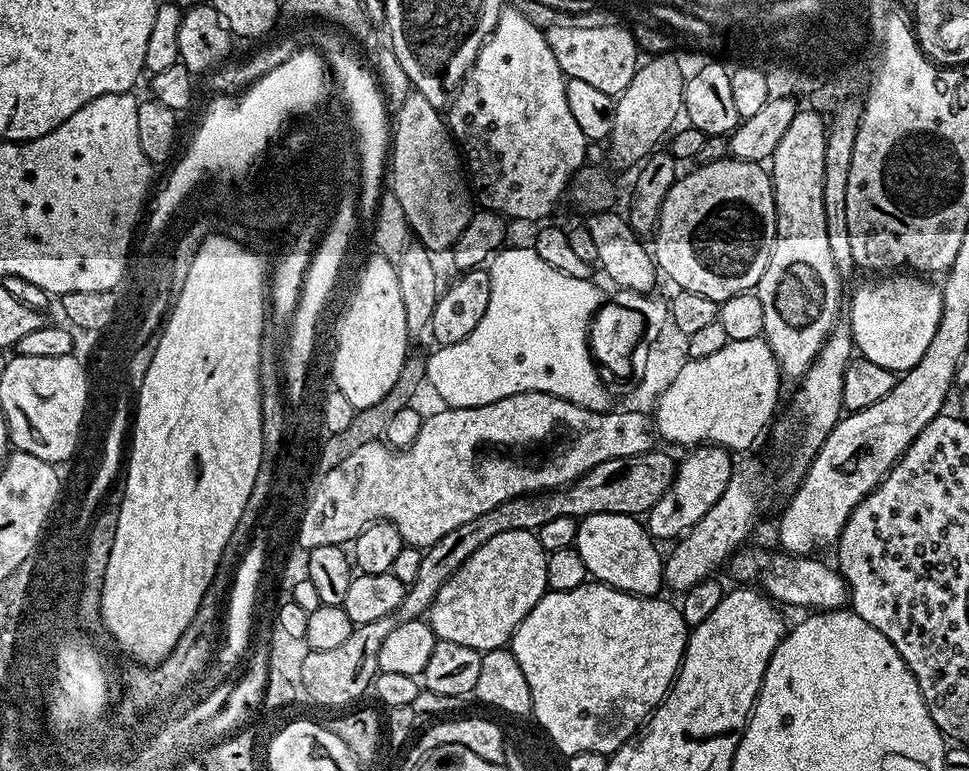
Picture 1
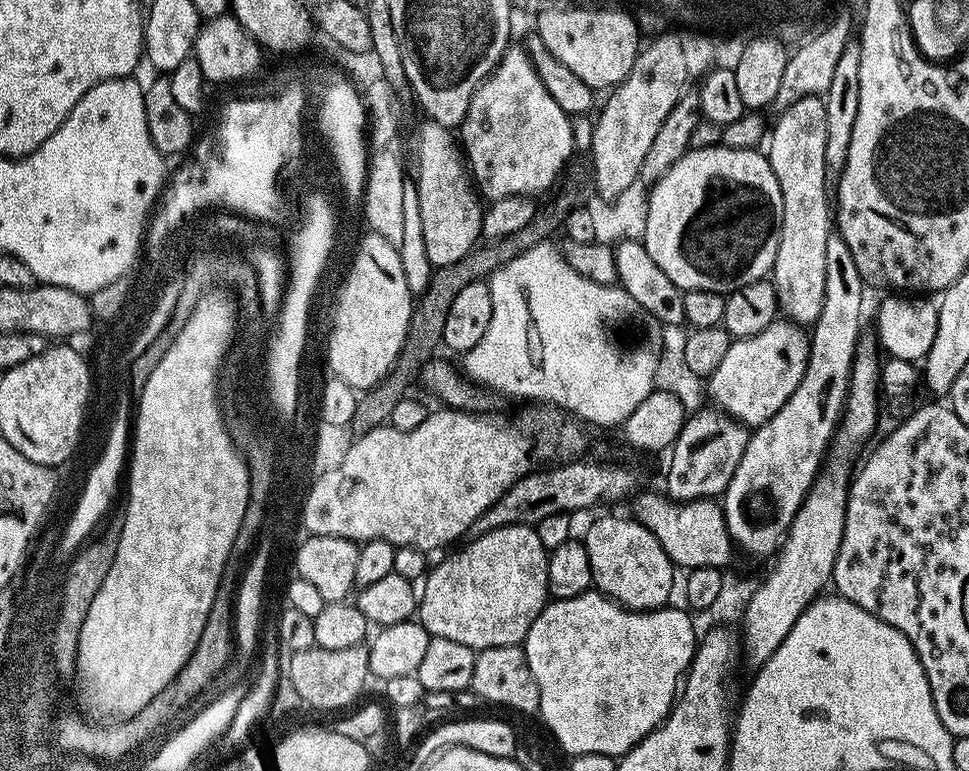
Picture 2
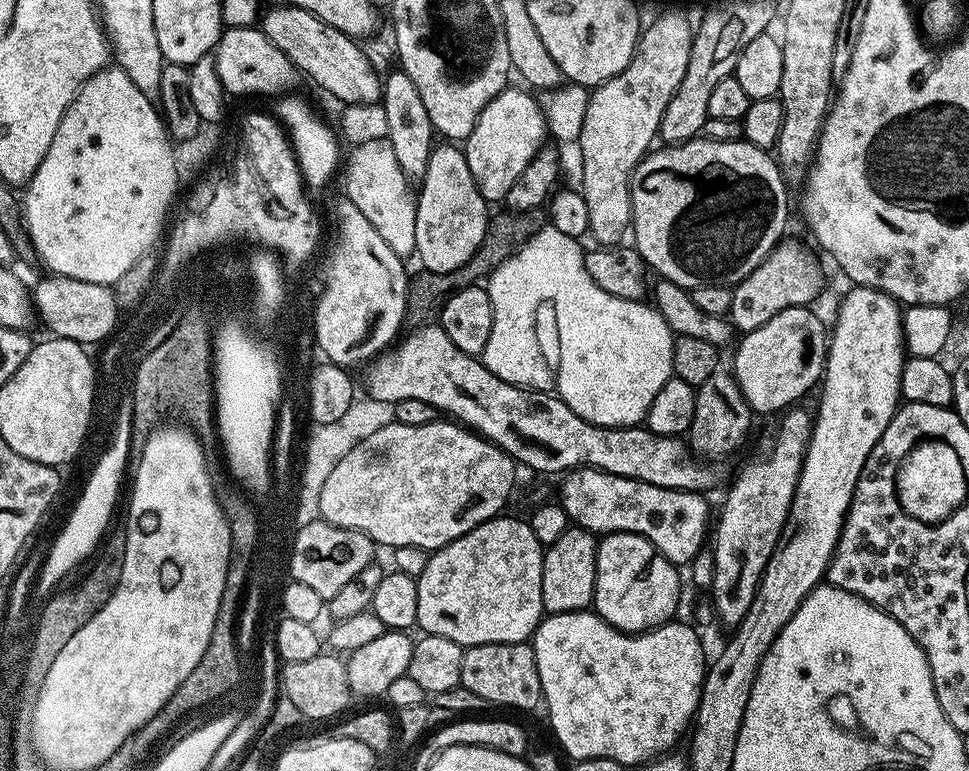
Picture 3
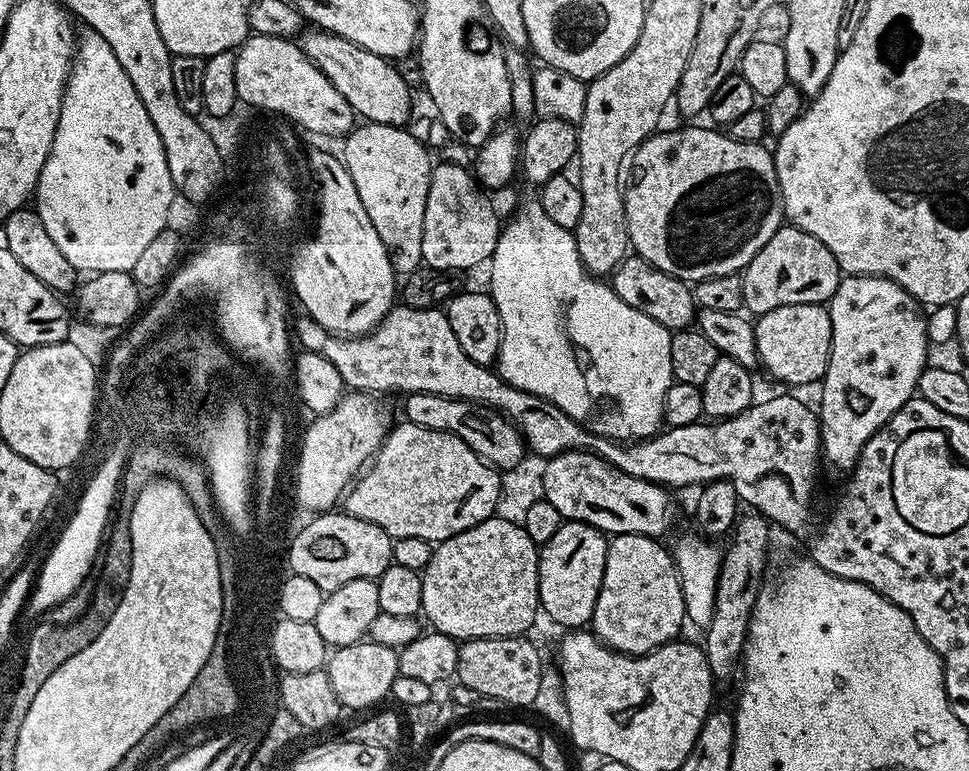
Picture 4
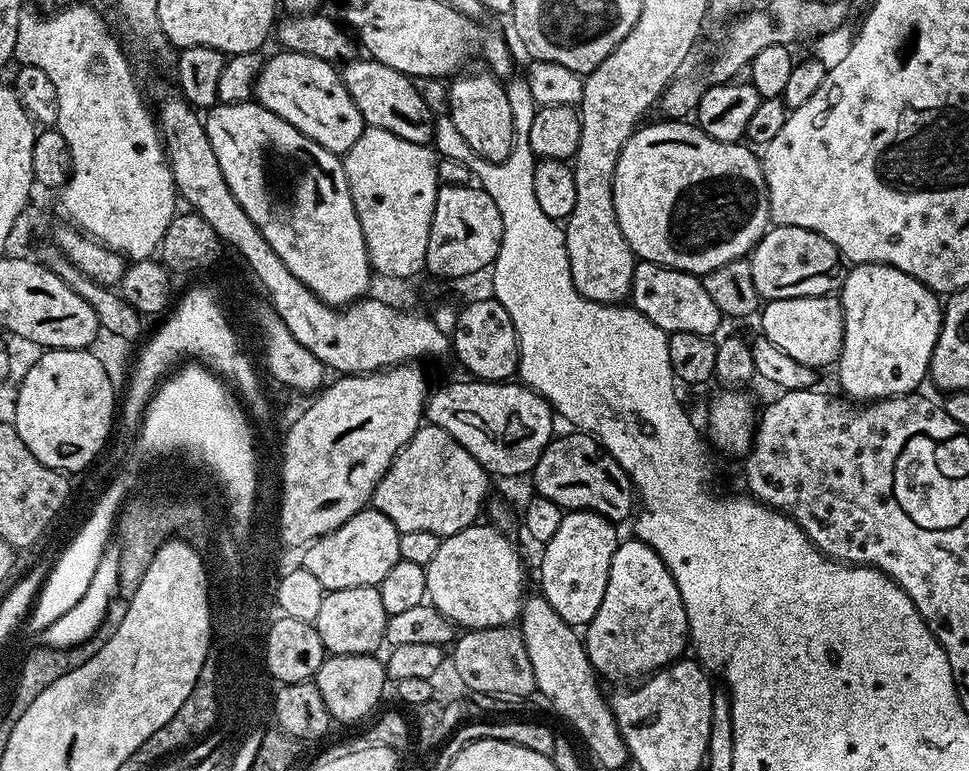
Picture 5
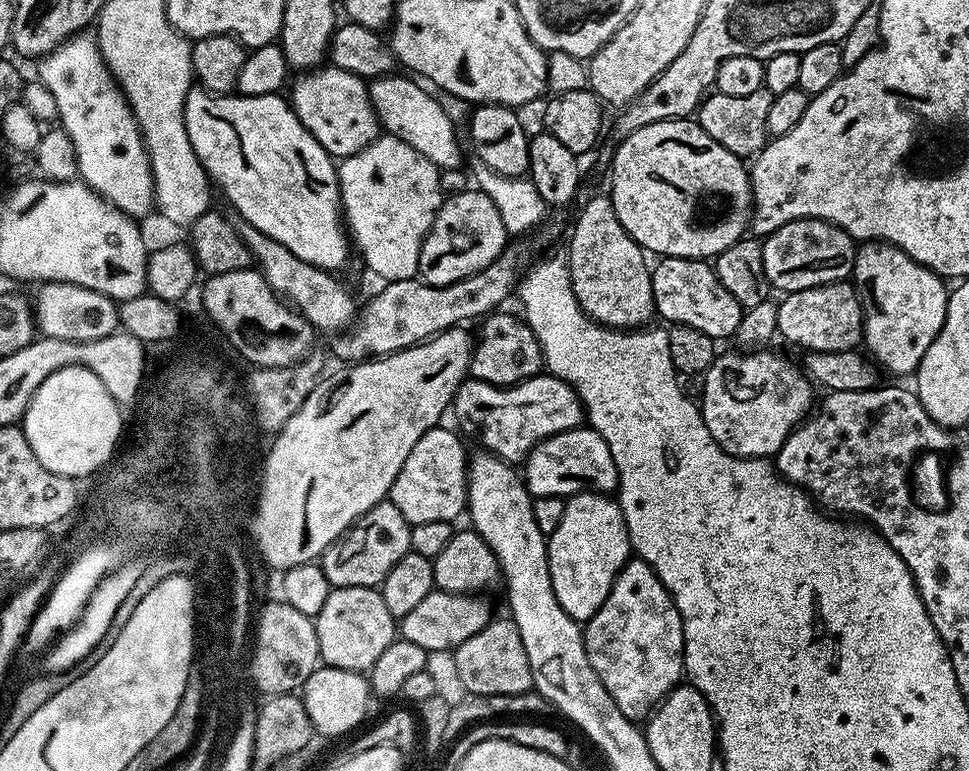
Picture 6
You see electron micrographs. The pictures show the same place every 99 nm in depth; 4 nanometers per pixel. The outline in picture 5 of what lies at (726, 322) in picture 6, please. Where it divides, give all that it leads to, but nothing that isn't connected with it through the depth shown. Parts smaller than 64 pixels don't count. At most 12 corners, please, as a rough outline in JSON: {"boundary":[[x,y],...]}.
{"boundary":[[637,263],[630,304],[669,334],[715,337],[722,313],[692,272]]}

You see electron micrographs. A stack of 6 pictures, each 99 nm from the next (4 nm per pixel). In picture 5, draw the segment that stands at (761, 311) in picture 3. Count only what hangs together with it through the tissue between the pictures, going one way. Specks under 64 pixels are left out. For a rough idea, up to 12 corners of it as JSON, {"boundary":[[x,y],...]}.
{"boundary":[[802,226],[769,227],[750,253],[761,301],[831,296],[840,251]]}

